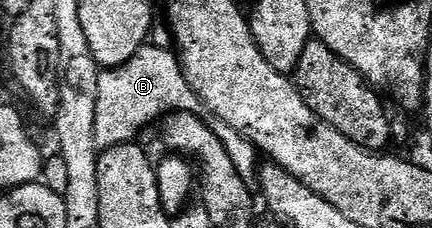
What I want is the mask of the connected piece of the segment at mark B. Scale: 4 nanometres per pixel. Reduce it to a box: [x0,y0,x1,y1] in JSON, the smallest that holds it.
[95,43,203,148]

